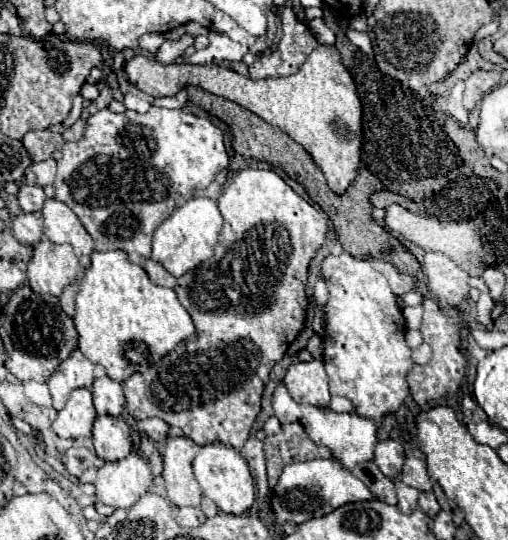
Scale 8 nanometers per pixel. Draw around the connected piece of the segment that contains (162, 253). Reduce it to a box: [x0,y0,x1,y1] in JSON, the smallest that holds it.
[152,197,222,277]

